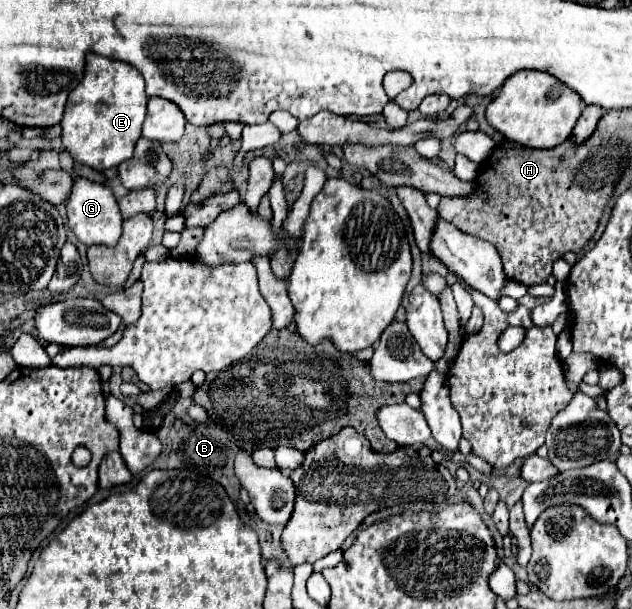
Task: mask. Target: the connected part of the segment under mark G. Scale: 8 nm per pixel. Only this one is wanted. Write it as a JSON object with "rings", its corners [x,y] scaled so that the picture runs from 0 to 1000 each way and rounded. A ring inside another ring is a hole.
{"rings":[[[123,291],[104,330],[104,353],[108,353],[111,376],[136,406],[146,406],[146,402],[180,406],[193,386],[193,353],[177,314],[168,304]]]}

